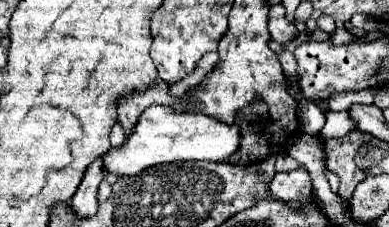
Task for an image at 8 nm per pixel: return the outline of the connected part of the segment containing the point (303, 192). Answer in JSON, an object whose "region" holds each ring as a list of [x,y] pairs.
{"region":[[[296,169],[290,173],[276,173],[270,191],[274,197],[282,201],[292,201],[292,199],[310,199],[312,195],[312,185],[310,185],[310,175],[304,169]]]}

